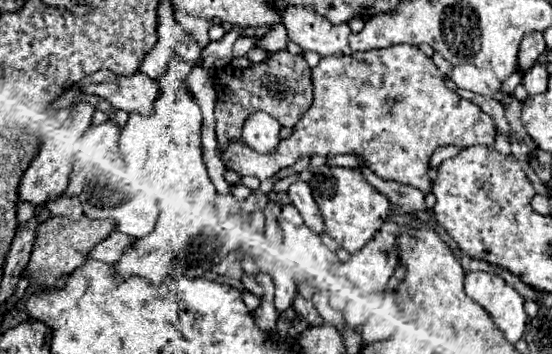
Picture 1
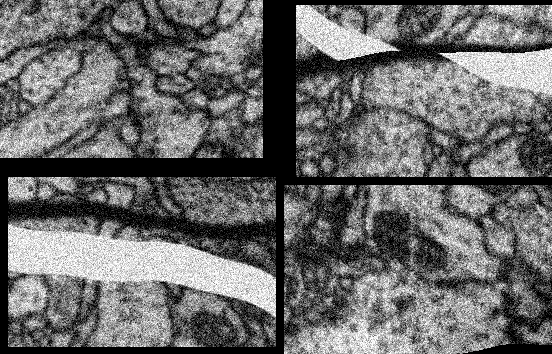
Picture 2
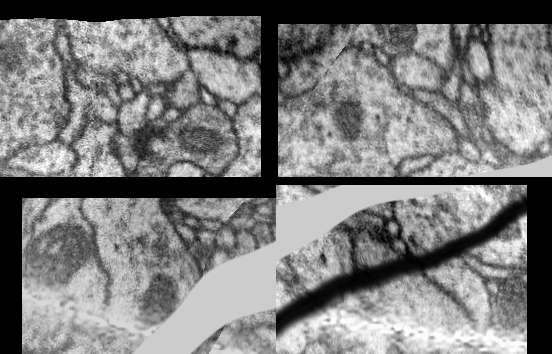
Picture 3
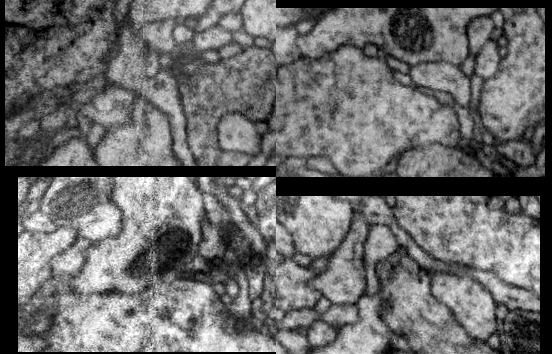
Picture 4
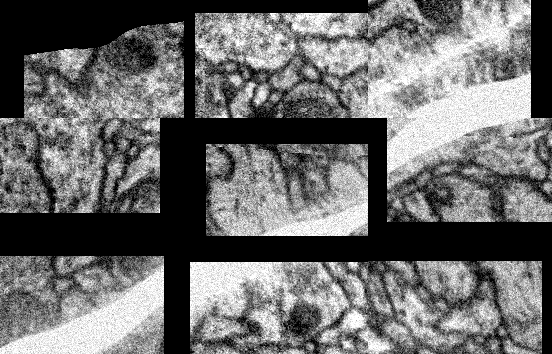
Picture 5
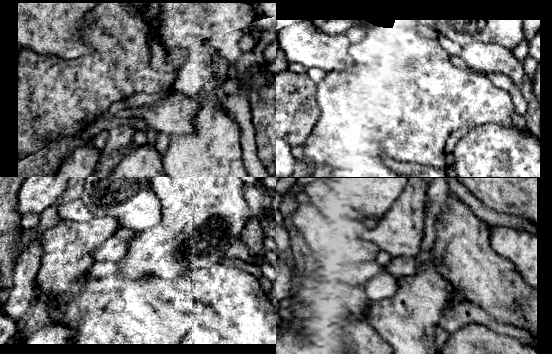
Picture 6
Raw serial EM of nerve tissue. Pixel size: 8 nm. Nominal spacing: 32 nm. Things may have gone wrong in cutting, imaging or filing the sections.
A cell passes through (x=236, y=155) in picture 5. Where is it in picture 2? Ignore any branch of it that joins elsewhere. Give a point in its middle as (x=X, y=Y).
(x=405, y=222)

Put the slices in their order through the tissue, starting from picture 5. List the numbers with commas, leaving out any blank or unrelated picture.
5, 3, 1, 6, 4, 2

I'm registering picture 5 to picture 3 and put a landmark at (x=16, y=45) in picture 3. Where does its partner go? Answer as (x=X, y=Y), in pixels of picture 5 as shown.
(x=141, y=47)

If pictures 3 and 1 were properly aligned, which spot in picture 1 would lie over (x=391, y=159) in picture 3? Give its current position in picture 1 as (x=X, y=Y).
(x=426, y=145)

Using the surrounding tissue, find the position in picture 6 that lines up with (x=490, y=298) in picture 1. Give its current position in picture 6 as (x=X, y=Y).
(x=519, y=251)

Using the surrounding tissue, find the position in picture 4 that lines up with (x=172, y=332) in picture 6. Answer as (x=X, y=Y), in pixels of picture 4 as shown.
(x=132, y=343)

